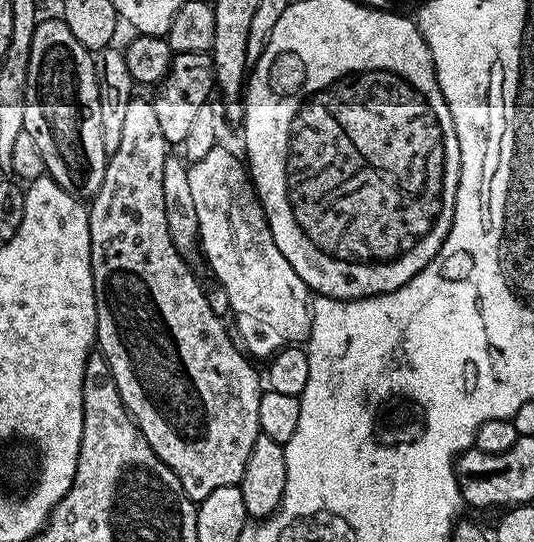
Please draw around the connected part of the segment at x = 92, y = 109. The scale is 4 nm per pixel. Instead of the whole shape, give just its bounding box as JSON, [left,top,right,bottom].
[22,18,108,201]

